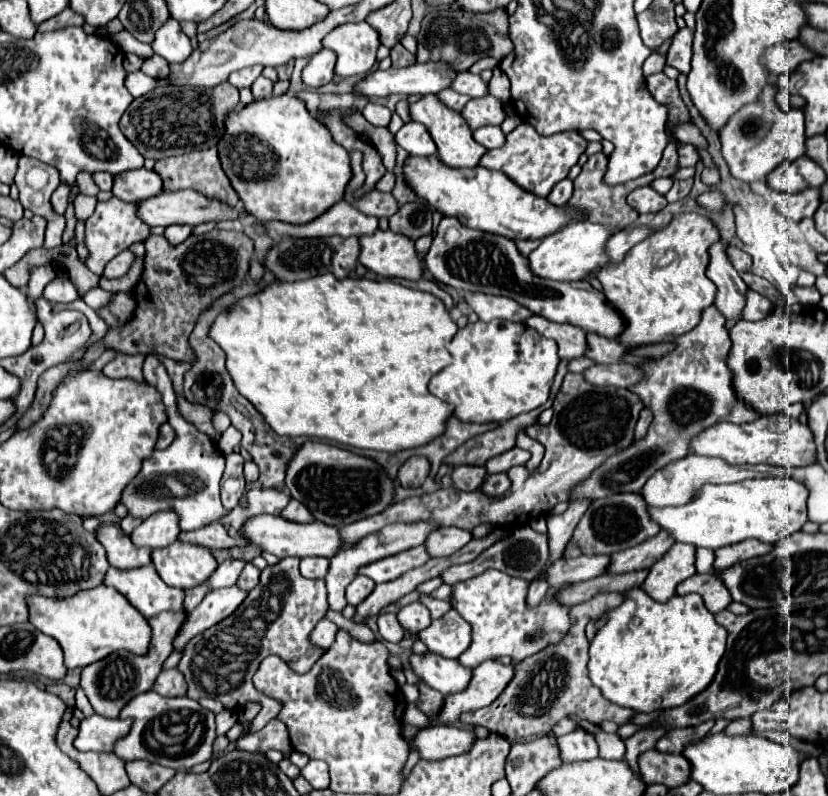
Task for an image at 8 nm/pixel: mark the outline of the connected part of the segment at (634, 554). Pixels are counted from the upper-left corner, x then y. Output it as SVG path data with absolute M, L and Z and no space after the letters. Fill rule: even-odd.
M659 532L659 538L649 538L643 546L633 546L633 550L621 550L611 554L611 562L607 566L607 574L625 574L651 568L673 544L675 540L669 534Z

